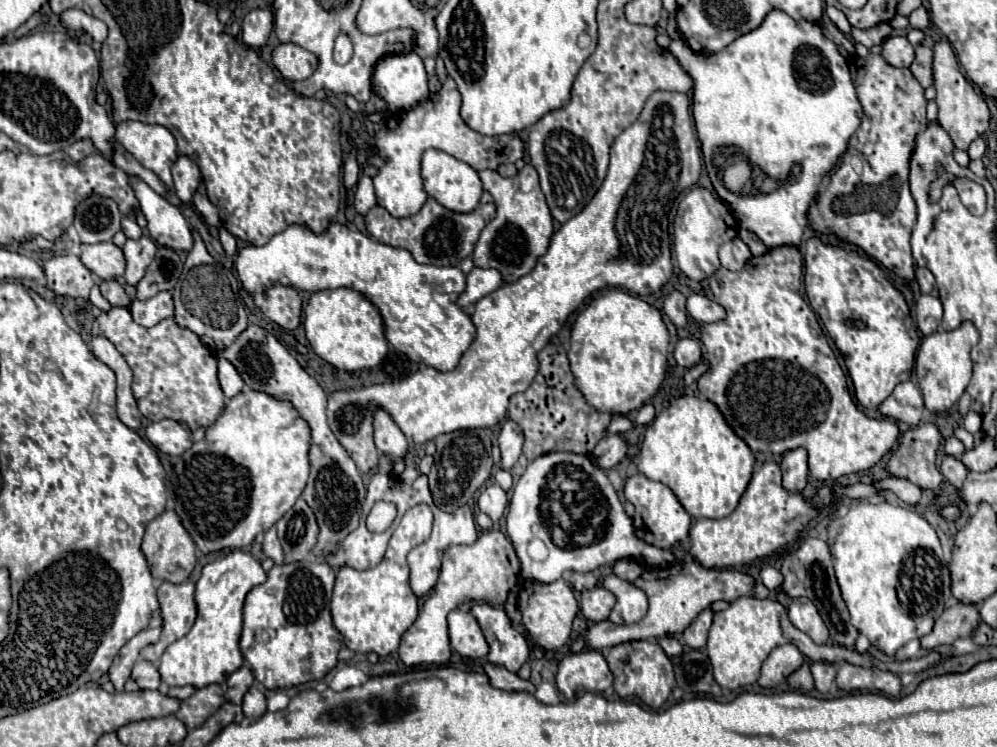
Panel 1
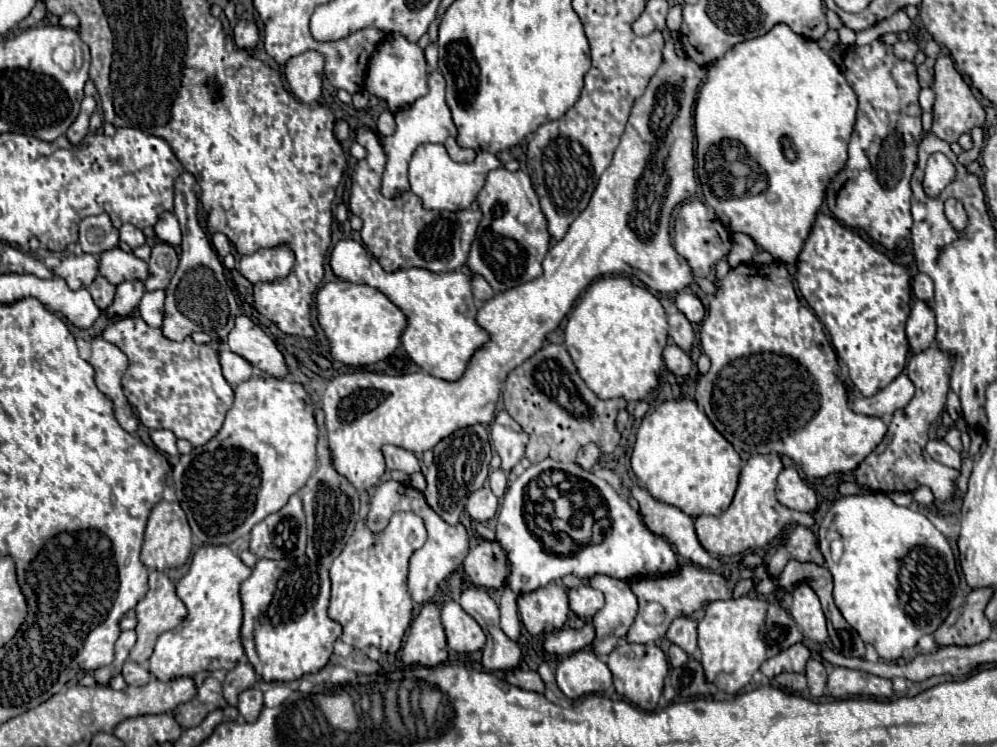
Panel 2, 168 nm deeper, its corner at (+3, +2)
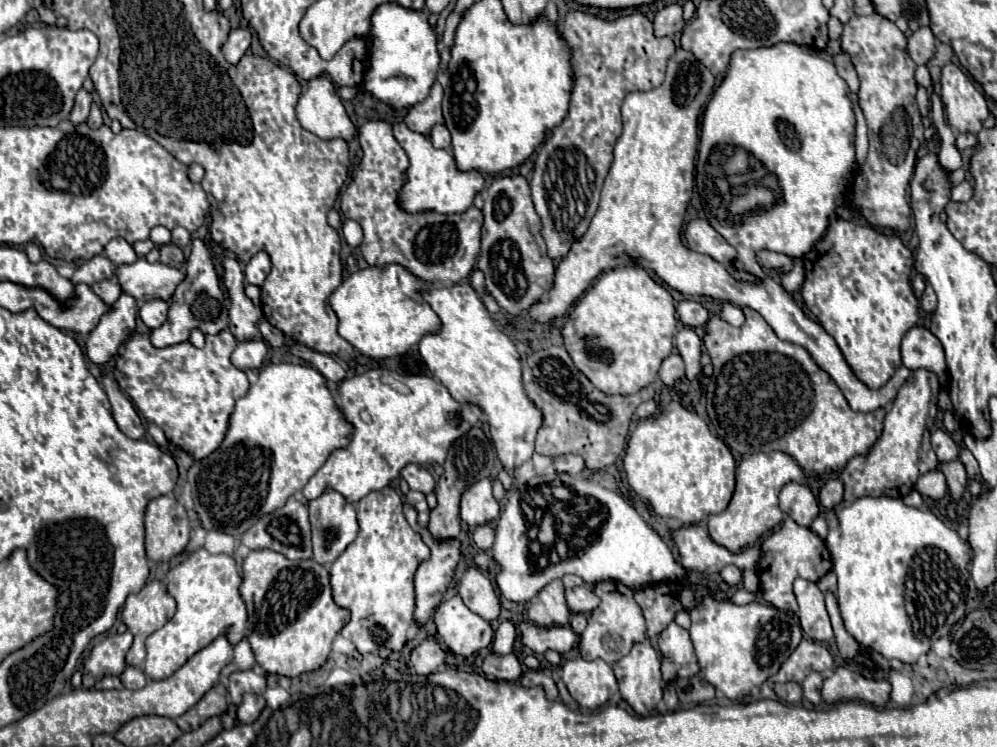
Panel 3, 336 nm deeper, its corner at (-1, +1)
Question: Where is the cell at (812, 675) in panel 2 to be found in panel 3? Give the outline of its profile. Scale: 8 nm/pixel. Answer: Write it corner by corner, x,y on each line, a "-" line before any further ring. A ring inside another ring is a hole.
812,672
808,674
808,678
802,682
802,690
804,690
804,698
808,702
812,702
814,706
822,702
822,696
820,696
820,690
822,690
822,682
824,682
824,676
820,672

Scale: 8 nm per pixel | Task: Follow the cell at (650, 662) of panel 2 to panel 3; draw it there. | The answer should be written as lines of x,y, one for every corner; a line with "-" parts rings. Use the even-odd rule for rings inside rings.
644,640
614,664
622,698
636,714
648,716
662,700
662,670
658,652
650,640

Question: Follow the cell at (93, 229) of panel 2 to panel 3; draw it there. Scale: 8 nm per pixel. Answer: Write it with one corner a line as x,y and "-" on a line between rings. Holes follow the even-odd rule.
112,238
112,240
104,246
104,254
106,254
106,258
108,258
110,262
114,262
116,266
138,260
134,248
132,248
124,238

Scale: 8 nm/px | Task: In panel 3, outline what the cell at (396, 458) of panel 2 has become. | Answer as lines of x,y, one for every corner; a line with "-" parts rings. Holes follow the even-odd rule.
408,464
408,466
404,466
400,470
400,476
408,482
410,490
418,490
418,492
424,492
424,494
432,492
434,486
436,486
432,474
424,466
420,466
420,464

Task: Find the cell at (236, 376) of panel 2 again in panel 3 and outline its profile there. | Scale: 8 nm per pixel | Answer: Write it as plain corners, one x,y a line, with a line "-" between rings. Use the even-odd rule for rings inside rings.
240,342
236,350
232,352
232,364
240,370
252,370
260,368
266,356
266,344
260,342

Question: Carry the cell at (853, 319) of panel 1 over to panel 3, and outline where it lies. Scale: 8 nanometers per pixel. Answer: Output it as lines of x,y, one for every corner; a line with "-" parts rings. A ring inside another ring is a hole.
834,214
824,238
802,260
806,268
806,278
802,284
806,308
836,340
856,378
872,390
882,388
902,366
902,336
918,322
918,300
910,286
910,274
914,266
910,250
896,236
884,236
870,226
858,226

